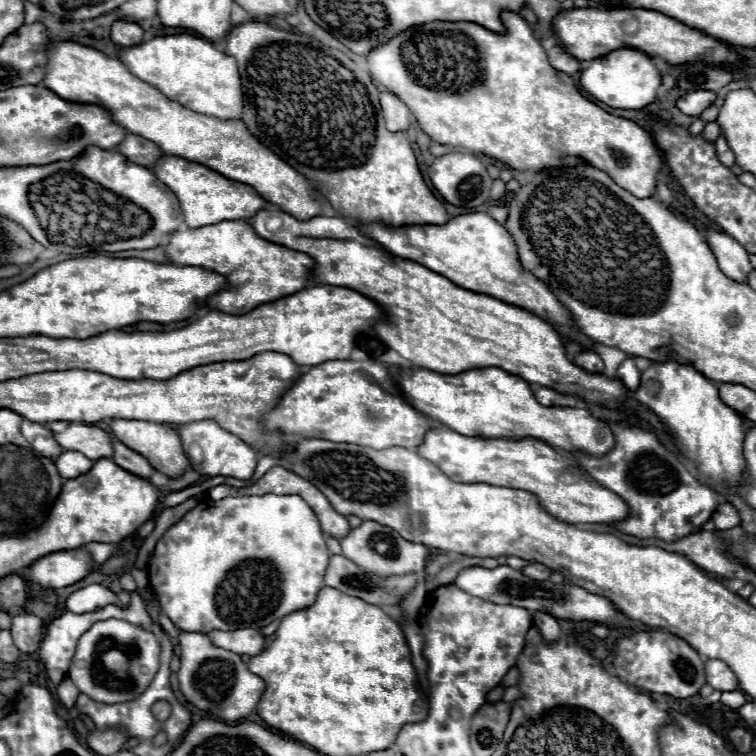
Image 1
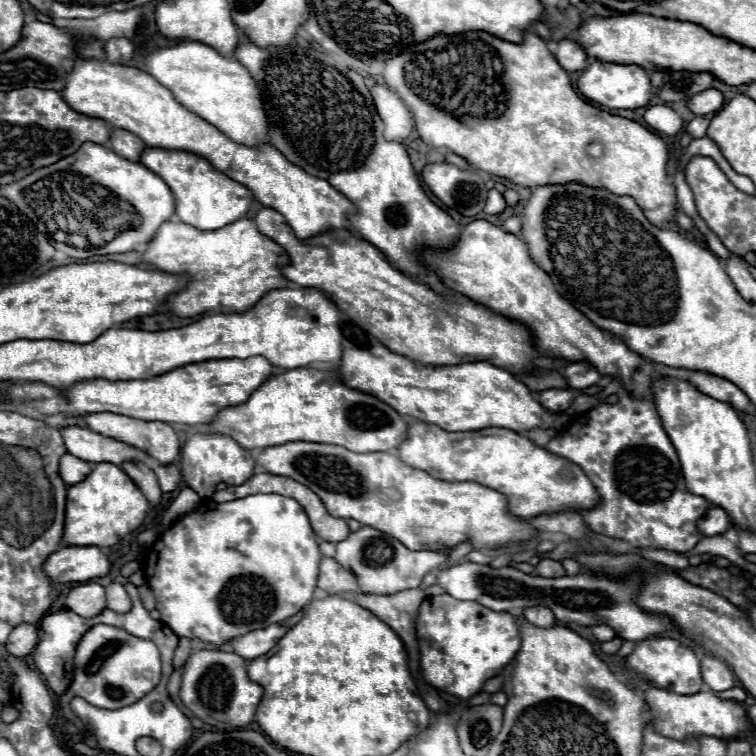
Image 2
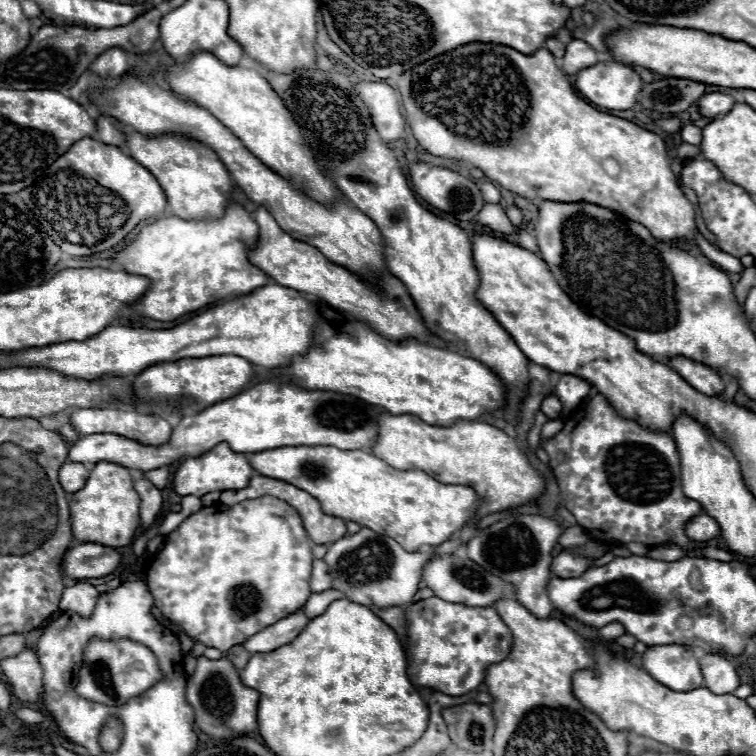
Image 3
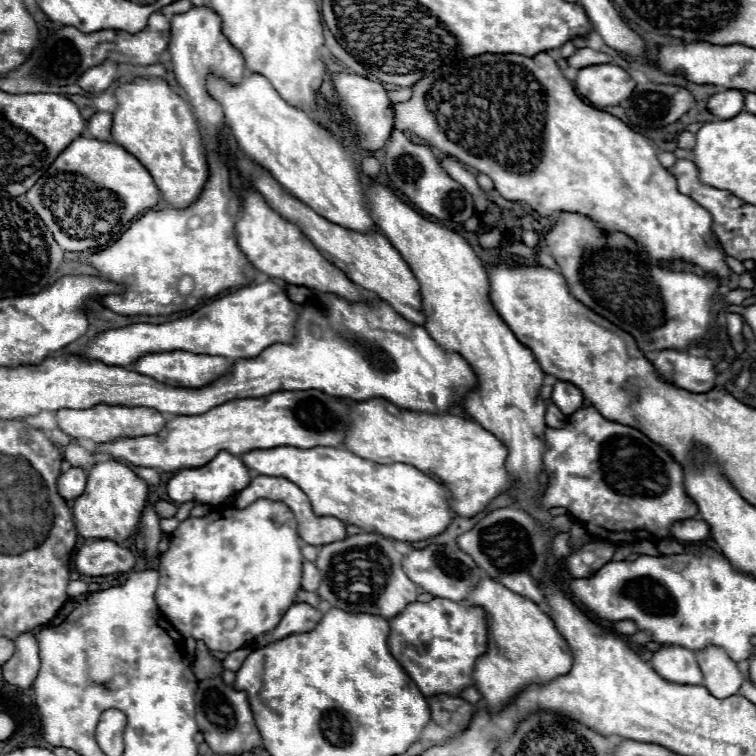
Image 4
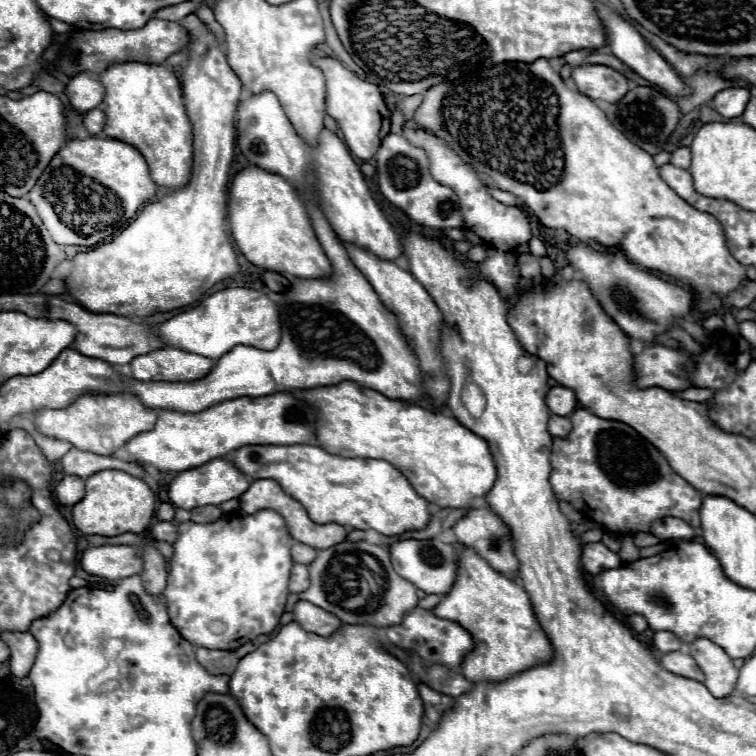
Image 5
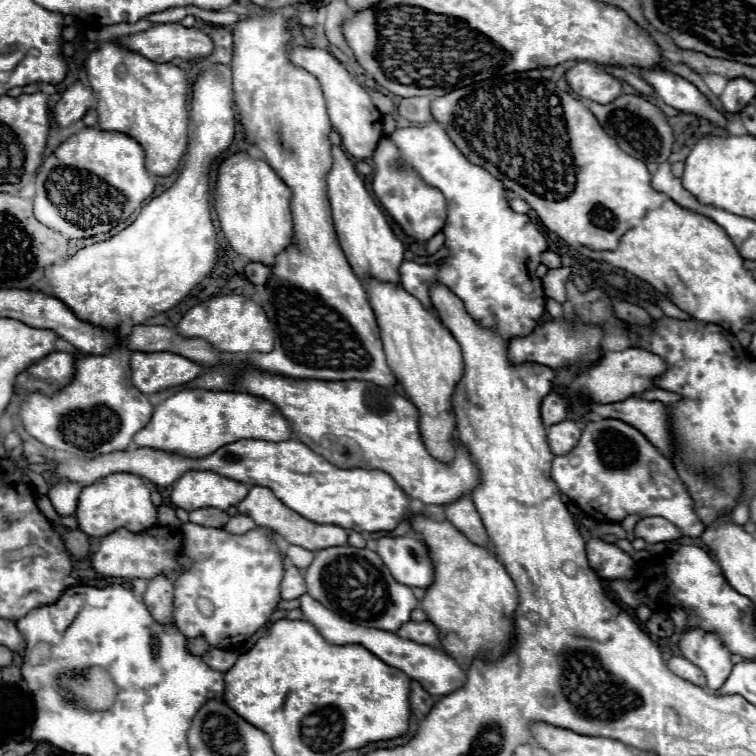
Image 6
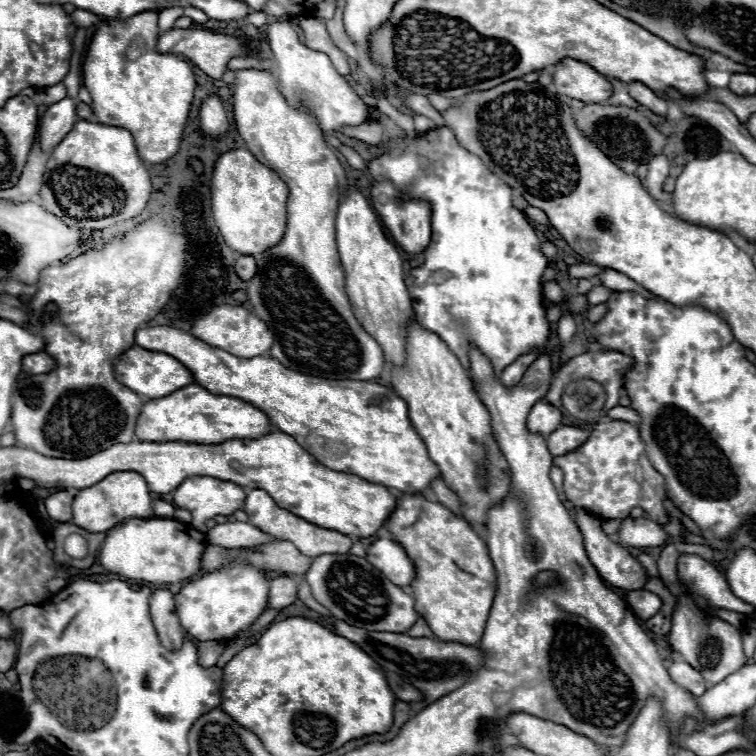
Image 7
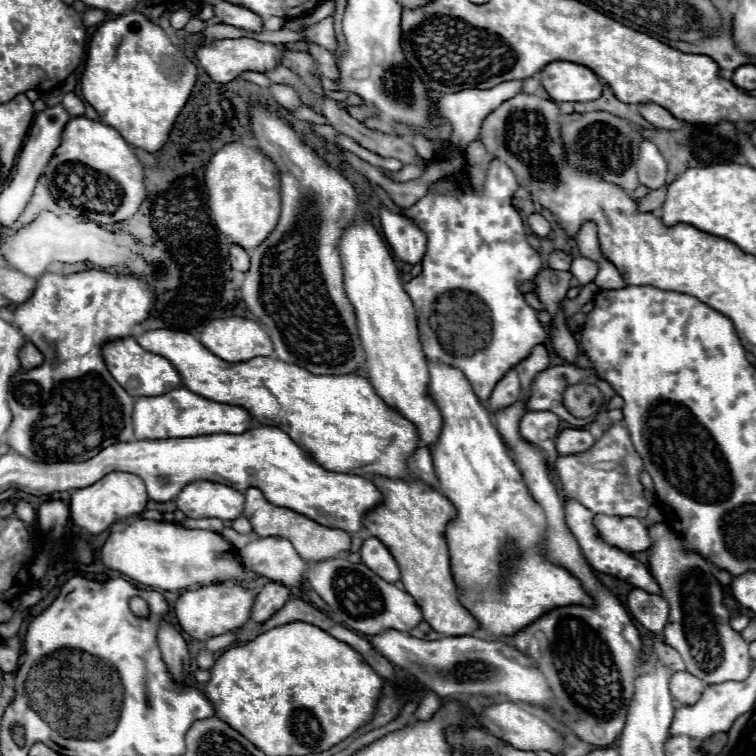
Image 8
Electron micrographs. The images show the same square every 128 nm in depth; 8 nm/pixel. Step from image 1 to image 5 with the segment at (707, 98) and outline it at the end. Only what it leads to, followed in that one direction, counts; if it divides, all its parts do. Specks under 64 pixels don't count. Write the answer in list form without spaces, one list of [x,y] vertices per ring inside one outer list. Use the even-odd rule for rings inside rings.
[[[728,88],[714,96],[712,106],[724,118],[738,118],[744,112],[748,100],[750,100],[750,92],[746,88]]]

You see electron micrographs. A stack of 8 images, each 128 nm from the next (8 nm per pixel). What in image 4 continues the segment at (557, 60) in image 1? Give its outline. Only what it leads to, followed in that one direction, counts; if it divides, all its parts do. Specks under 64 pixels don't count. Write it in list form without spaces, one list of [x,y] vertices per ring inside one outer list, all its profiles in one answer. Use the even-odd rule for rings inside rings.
[[[578,48],[570,58],[568,64],[572,68],[586,68],[586,66],[594,66],[594,64],[608,64],[612,58],[608,54],[602,54],[598,50],[592,48]]]

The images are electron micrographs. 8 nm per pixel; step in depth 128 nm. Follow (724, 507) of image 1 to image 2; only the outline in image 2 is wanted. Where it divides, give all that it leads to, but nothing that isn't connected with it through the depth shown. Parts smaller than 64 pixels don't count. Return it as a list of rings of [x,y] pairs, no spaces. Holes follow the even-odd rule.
[[[710,508],[706,512],[706,516],[698,522],[698,530],[704,536],[718,536],[718,534],[724,534],[726,530],[730,530],[730,528],[732,528],[730,516],[722,508]]]

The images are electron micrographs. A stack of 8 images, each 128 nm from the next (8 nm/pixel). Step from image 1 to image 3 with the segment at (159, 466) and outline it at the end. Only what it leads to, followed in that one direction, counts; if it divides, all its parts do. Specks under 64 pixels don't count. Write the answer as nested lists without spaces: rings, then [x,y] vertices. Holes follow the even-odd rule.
[[[80,408],[70,414],[70,420],[80,434],[118,434],[146,446],[168,444],[172,434],[172,426],[164,418],[136,410]]]

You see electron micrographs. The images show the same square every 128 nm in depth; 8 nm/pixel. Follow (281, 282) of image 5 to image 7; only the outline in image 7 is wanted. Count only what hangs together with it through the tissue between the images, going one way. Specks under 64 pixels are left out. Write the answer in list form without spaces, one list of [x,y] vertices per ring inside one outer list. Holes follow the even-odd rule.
[[[240,256],[236,260],[236,274],[242,278],[242,280],[250,280],[254,278],[254,272],[256,272],[256,260],[252,256]]]

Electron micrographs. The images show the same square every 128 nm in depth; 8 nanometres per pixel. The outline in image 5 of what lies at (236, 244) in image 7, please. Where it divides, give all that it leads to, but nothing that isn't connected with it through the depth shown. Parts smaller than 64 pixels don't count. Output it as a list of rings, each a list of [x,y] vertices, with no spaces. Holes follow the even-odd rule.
[[[252,164],[240,170],[228,192],[228,220],[240,252],[254,266],[298,278],[332,276],[330,260],[314,236],[310,214],[298,192],[282,176],[270,174]]]

